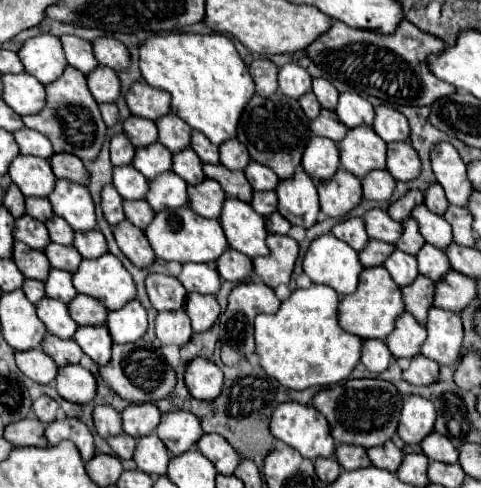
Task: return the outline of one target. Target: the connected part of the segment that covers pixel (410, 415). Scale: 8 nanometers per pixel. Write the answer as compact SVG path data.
M410 396L400 412L398 436L404 440L404 444L420 444L424 436L434 432L434 420L436 410L432 402L422 396Z

